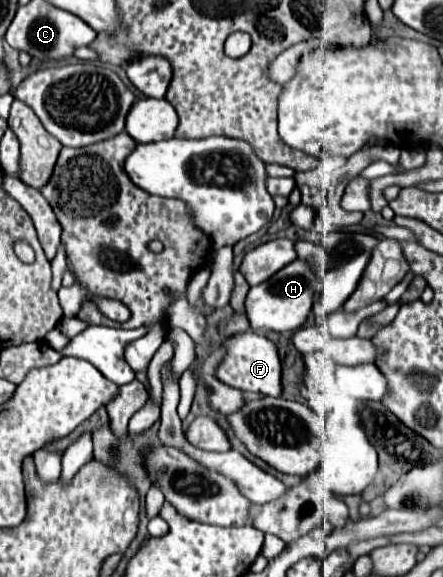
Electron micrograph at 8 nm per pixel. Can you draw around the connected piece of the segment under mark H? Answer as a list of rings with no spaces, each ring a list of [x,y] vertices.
[[[295,260],[283,270],[279,270],[271,280],[257,284],[249,290],[245,308],[247,308],[247,318],[251,324],[251,330],[275,330],[275,332],[287,332],[287,330],[297,330],[305,324],[309,312],[313,310],[315,298],[319,294],[319,280],[315,272],[303,262]]]

